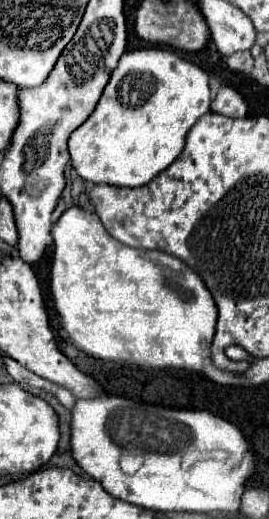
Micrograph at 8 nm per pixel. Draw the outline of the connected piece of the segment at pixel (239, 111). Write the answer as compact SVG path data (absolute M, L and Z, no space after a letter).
M224 87L212 101L212 111L222 113L226 117L244 117L246 109L246 101L230 87Z

